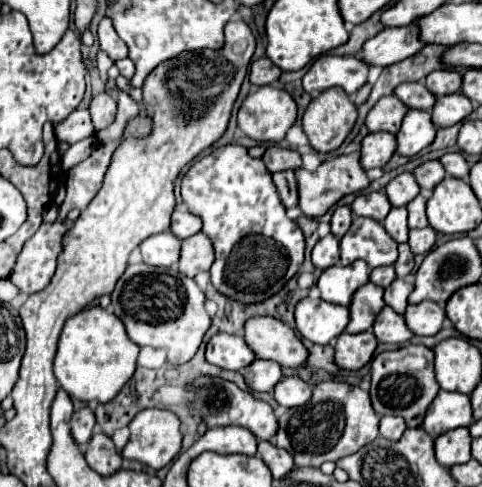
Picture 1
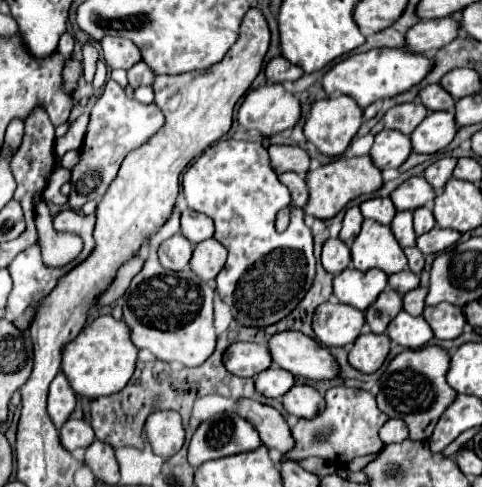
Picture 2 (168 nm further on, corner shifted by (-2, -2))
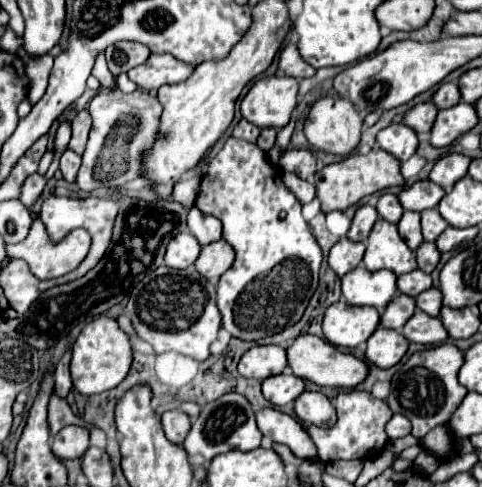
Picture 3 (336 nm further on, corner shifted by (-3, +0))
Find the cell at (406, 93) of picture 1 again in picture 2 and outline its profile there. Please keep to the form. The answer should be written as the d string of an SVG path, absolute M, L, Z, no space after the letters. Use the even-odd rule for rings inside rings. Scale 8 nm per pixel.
M430 84L420 92L420 102L428 108L428 112L438 112L438 110L454 110L456 102L452 96L440 86L440 84Z

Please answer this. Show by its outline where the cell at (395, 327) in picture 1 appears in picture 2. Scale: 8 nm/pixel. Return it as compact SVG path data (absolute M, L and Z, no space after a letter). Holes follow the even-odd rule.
M402 310L388 326L388 336L404 348L422 348L434 338L434 332L422 316L416 318Z

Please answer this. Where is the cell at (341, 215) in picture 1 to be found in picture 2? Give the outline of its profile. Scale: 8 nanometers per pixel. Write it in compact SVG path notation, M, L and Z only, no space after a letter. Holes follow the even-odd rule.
M352 206L346 210L346 216L344 216L344 222L342 222L342 230L340 230L340 240L350 244L362 230L362 212L358 206Z

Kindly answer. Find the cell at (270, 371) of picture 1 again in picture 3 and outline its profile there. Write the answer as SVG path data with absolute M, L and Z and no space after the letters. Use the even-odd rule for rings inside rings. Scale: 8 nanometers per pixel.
M275 374L263 380L263 396L277 406L293 402L303 392L303 380L295 374Z

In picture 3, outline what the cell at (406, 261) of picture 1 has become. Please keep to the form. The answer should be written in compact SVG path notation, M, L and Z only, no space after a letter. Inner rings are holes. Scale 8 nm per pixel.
M423 242L423 244L415 250L415 256L417 256L417 266L419 266L419 270L431 274L433 268L437 266L441 254L439 254L439 250L435 248L433 242Z

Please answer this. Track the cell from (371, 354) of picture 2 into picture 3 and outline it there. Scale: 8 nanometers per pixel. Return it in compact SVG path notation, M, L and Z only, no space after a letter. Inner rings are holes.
M379 326L367 340L365 360L375 364L377 368L391 368L403 358L405 352L407 352L405 336L395 330L385 330Z

